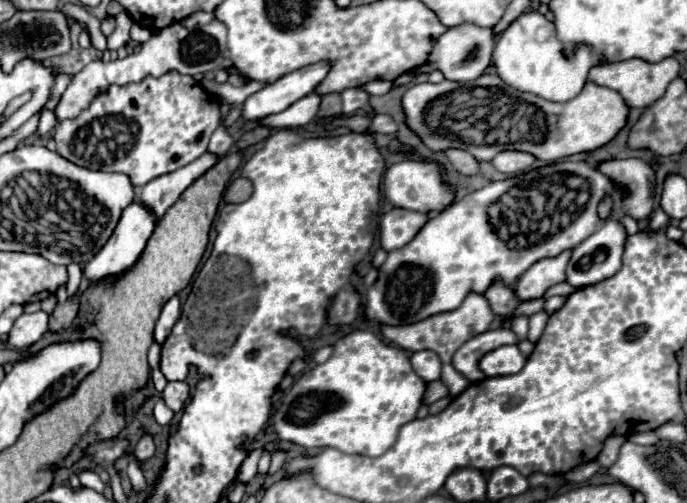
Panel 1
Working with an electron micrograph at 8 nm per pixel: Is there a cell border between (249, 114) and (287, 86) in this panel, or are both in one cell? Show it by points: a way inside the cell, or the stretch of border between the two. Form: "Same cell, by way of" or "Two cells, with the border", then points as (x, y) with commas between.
Same cell, by way of (266, 101)

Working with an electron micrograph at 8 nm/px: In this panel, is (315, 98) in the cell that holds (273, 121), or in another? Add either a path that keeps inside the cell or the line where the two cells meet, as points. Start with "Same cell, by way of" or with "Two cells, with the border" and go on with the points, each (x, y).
Same cell, by way of (296, 115)

